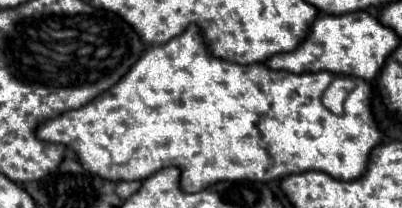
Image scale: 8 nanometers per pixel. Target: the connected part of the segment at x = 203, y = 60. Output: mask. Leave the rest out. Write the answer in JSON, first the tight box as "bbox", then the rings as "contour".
{"bbox":[36,25,380,191],"contour":[[[190,25],[168,43],[150,45],[114,87],[84,107],[40,123],[36,137],[72,149],[86,171],[108,181],[142,181],[170,165],[182,165],[182,179],[198,185],[198,191],[218,181],[248,179],[266,183],[302,171],[324,171],[334,179],[356,179],[364,171],[368,151],[380,143],[380,131],[370,111],[372,87],[356,79],[354,91],[344,101],[344,117],[338,117],[322,105],[322,91],[330,83],[332,73],[328,71],[294,75],[268,69],[262,63],[238,65],[216,59],[208,55],[198,27]]]}

